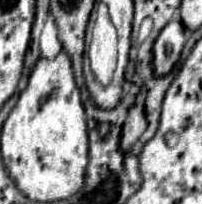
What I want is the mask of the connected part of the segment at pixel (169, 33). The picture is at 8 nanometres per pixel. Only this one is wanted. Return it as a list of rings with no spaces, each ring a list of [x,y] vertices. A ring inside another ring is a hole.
[[[173,18],[157,36],[155,46],[153,46],[153,70],[155,74],[163,76],[169,74],[171,68],[175,66],[175,62],[181,56],[183,44],[185,44],[185,28],[181,24],[181,20]]]

